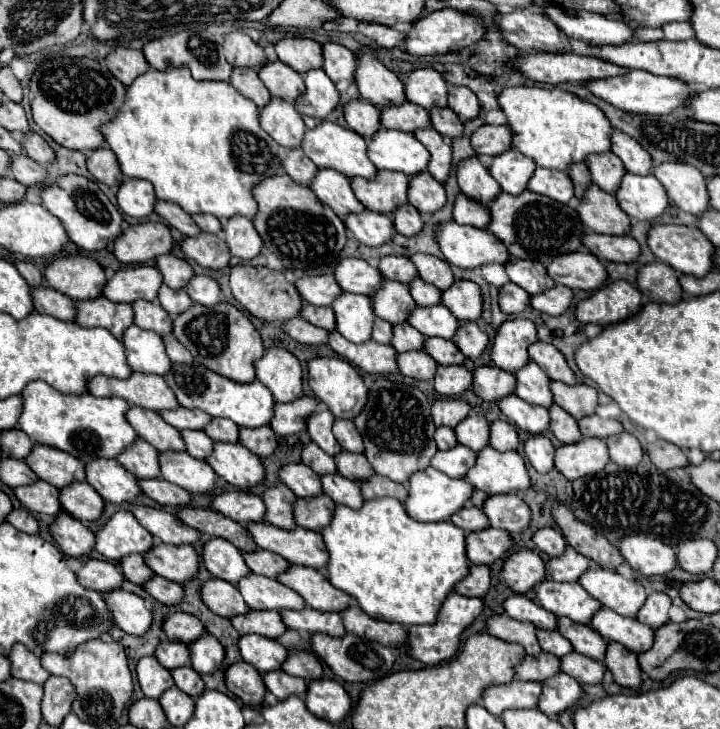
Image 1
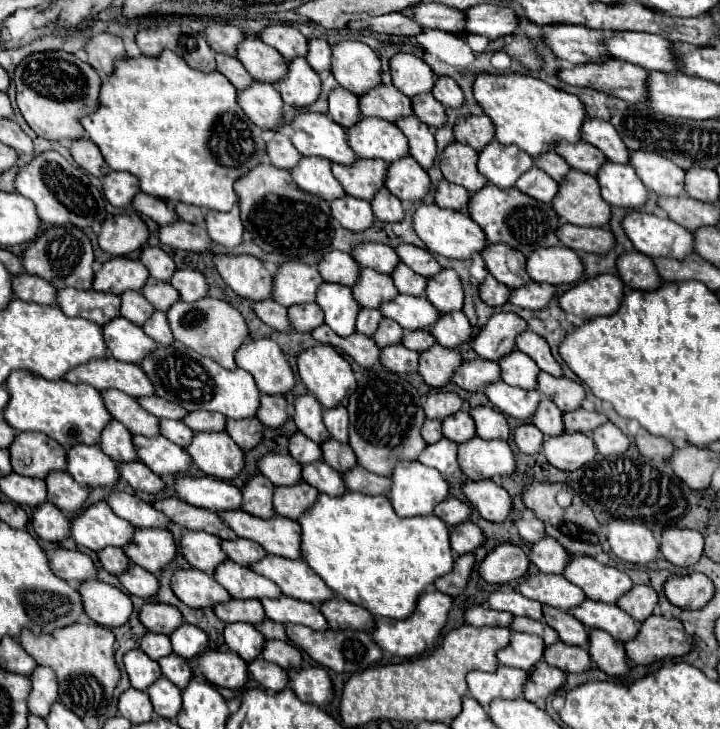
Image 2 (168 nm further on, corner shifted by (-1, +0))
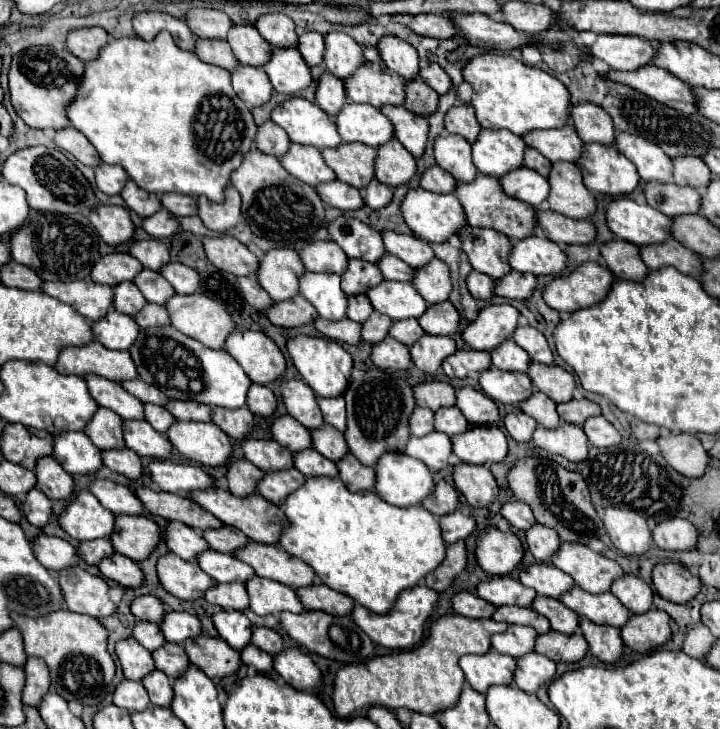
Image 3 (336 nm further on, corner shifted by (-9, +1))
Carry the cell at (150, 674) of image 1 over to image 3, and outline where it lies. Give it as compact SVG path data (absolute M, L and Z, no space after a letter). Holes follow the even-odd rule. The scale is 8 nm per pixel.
M132 637L116 643L116 657L120 661L124 677L132 681L140 681L146 673L156 669L152 655L142 645L138 645Z

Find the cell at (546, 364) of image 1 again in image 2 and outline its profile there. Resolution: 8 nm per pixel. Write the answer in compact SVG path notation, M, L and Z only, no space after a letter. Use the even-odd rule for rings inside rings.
M526 330L524 334L518 336L516 346L518 346L520 352L528 354L538 364L540 370L544 370L544 372L548 372L552 376L562 376L562 366L554 360L548 342L544 338L540 338L538 334Z

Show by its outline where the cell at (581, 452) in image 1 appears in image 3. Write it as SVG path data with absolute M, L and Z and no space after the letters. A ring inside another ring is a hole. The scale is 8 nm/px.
M560 423L556 429L546 429L542 425L536 427L532 441L536 447L542 447L550 453L558 453L566 457L568 461L584 461L588 457L588 441L582 433L582 427L576 427L572 423Z

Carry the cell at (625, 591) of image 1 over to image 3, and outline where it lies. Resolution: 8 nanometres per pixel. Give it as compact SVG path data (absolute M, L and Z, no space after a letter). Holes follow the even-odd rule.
M562 543L552 555L552 565L568 573L576 585L588 593L610 591L610 581L624 575L616 561L588 549L582 543Z

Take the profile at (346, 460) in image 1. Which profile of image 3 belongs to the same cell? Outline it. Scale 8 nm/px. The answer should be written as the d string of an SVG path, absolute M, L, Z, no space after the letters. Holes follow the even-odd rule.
M332 425L310 429L310 437L312 437L312 447L330 461L338 461L348 453L342 433L338 433L338 429L334 429Z

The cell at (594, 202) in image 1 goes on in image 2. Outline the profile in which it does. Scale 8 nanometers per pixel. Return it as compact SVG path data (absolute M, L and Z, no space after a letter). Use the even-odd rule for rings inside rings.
M570 170L566 180L560 184L558 196L552 202L560 218L576 226L600 228L610 222L612 210L600 196L600 184L594 176Z

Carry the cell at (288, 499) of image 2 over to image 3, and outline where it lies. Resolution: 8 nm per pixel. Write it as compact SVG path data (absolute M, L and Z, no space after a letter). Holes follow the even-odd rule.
M282 469L282 471L268 471L258 481L258 493L272 501L274 505L282 503L286 495L296 491L304 483L304 475L298 469Z

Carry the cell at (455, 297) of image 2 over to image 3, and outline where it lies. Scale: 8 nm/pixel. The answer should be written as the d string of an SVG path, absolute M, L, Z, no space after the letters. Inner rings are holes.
M432 259L428 261L424 267L414 269L414 277L412 277L412 285L416 287L416 291L426 299L426 303L434 305L440 301L446 301L452 289L450 283L450 269L440 261L440 259Z

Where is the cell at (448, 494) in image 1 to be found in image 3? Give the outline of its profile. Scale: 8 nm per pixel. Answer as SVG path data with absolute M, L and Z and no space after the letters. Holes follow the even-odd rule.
M384 453L374 471L374 491L386 503L396 507L420 505L422 497L428 497L430 489L434 489L430 469L426 469L422 461L414 461L414 457L404 453Z

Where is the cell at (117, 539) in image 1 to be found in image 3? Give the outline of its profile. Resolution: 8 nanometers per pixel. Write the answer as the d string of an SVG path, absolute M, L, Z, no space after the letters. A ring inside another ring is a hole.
M86 489L78 491L58 517L58 525L74 539L106 539L114 529L114 515Z

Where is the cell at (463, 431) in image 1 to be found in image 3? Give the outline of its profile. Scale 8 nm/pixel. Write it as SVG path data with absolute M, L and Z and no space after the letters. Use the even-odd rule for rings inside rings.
M442 407L434 413L434 429L452 437L454 433L464 433L468 421L458 413L458 407Z

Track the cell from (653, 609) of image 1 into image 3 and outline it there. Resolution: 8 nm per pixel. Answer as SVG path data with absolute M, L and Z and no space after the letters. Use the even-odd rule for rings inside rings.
M622 575L612 581L610 591L630 613L644 613L652 607L652 587L636 575Z

